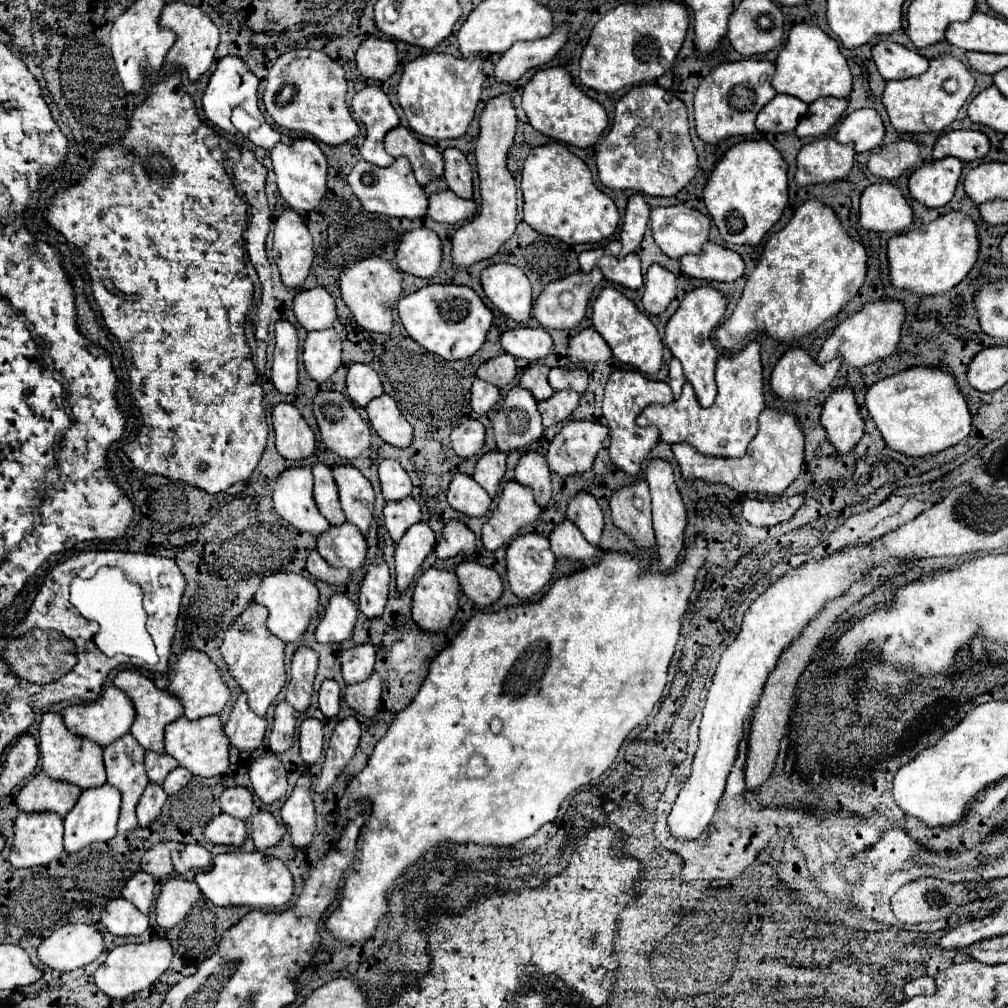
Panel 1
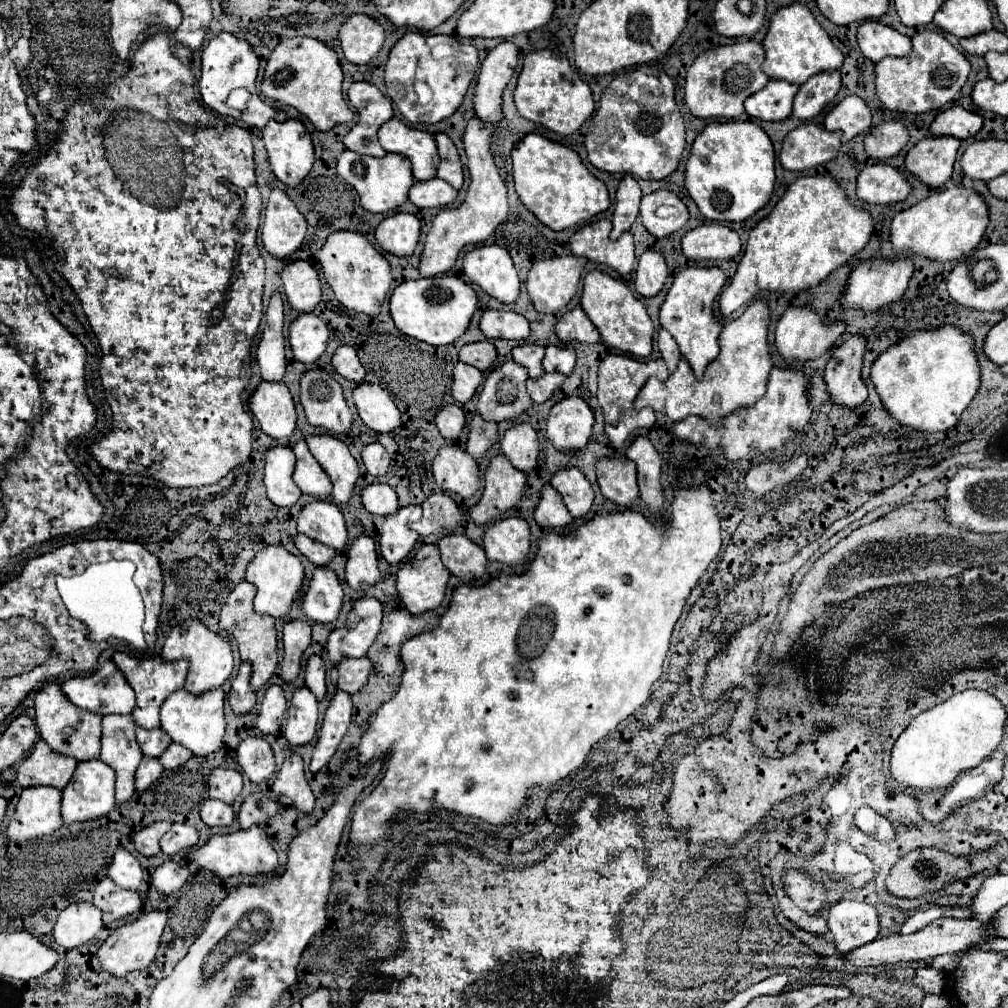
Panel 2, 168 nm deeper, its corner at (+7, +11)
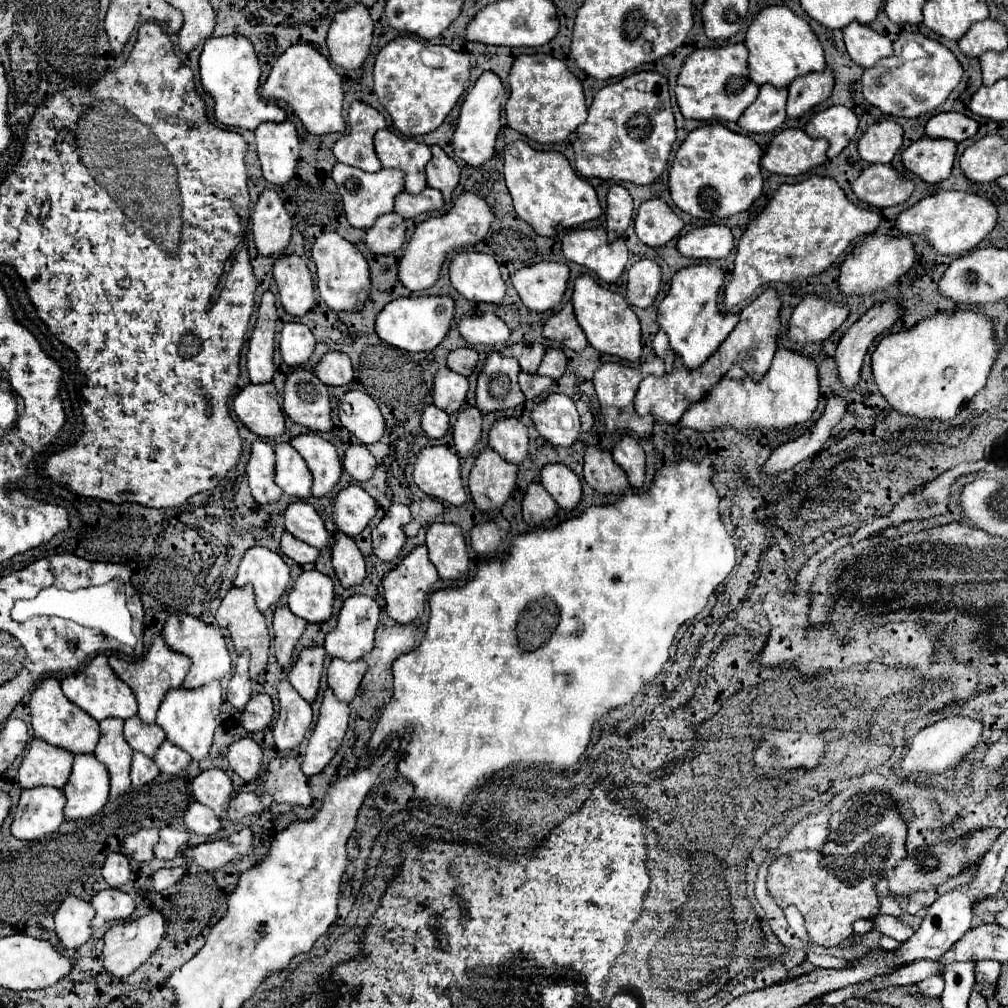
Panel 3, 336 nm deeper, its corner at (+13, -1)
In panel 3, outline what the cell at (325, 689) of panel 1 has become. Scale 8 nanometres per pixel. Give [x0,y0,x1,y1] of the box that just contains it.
[288,645,326,703]

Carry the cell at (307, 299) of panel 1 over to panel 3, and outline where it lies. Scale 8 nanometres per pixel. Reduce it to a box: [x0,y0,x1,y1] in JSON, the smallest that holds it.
[274,257,314,317]

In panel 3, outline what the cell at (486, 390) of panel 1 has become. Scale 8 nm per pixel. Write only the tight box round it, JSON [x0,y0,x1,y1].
[432,367,468,413]

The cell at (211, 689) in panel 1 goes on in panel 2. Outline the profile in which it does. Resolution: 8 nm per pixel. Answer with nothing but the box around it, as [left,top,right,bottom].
[160,619,234,697]

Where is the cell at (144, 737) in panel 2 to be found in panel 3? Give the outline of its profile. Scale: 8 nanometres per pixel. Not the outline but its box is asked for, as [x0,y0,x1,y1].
[124,715,166,757]

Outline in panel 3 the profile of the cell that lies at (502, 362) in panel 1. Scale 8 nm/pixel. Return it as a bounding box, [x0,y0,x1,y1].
[446,347,478,377]

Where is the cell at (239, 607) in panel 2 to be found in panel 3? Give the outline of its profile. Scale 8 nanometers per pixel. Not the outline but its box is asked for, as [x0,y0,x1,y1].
[214,585,270,679]

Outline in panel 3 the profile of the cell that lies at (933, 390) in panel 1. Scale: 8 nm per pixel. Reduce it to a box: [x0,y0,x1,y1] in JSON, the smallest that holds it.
[872,311,1000,419]

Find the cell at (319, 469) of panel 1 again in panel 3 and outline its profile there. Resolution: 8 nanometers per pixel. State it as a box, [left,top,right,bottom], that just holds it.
[276,443,312,499]

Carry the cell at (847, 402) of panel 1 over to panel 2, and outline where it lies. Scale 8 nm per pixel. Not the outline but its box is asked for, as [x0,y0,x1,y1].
[824,337,868,411]

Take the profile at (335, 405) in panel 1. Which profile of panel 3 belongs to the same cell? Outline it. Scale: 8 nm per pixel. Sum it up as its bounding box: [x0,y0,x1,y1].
[284,369,332,431]

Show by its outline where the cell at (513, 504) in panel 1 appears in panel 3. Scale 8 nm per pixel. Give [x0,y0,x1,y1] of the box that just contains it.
[468,447,518,513]

